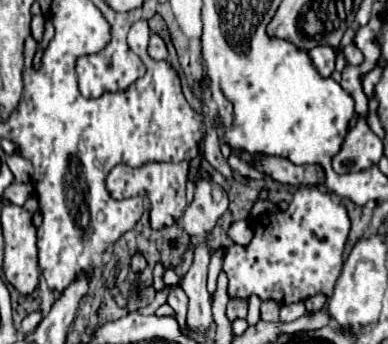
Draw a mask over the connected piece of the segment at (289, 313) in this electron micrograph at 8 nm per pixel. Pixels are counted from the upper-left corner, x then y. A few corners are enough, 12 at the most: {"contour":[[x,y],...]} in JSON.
{"contour":[[304,302],[284,304],[280,320],[292,322],[300,318],[306,308]]}

